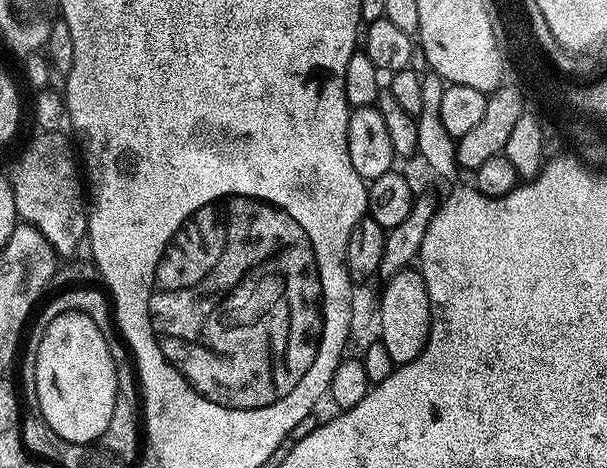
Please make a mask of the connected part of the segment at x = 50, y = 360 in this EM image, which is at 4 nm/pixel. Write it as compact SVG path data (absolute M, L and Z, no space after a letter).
M72 313L61 320L52 320L52 328L46 328L44 333L46 338L42 345L40 370L36 379L36 404L42 410L42 414L48 415L48 420L52 420L52 428L56 432L60 432L60 436L68 436L68 440L85 440L86 443L93 444L106 430L106 426L110 426L110 418L116 409L116 367L114 366L114 358L110 358L110 350L105 348L102 334L97 332L94 322L87 314Z

